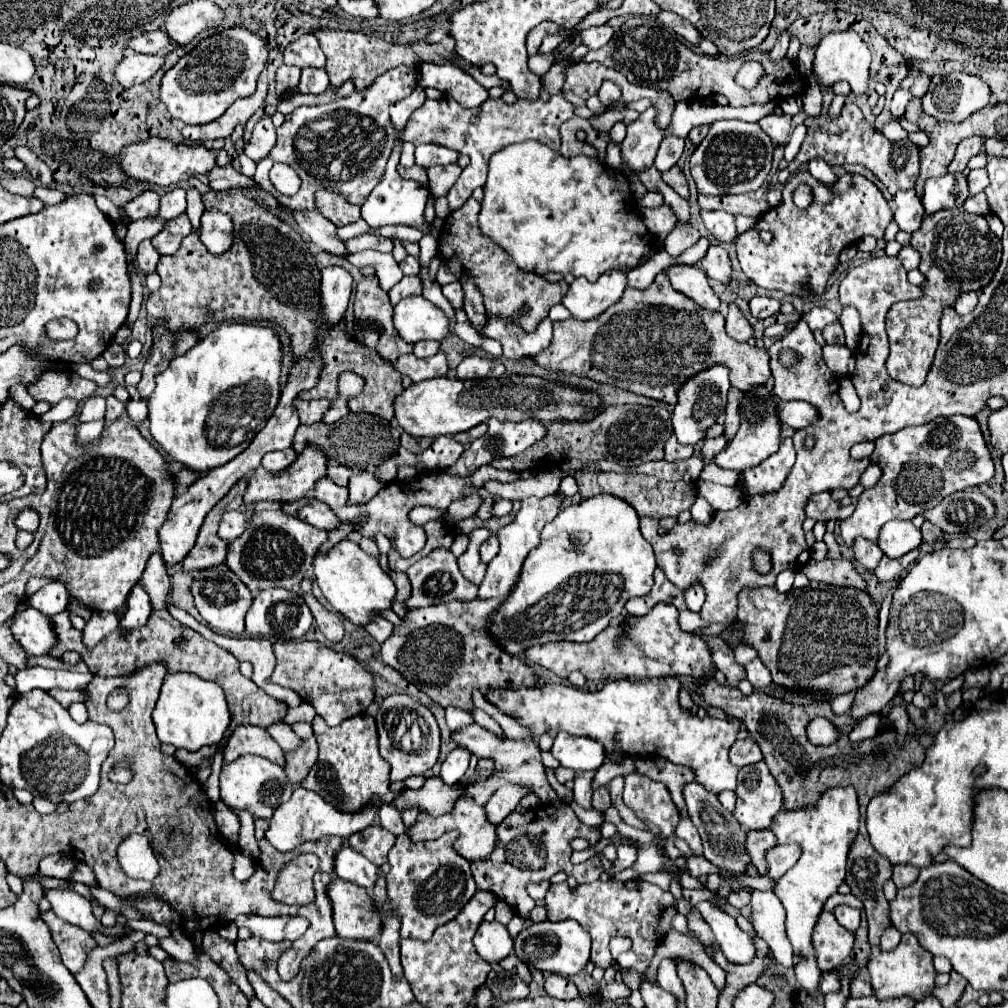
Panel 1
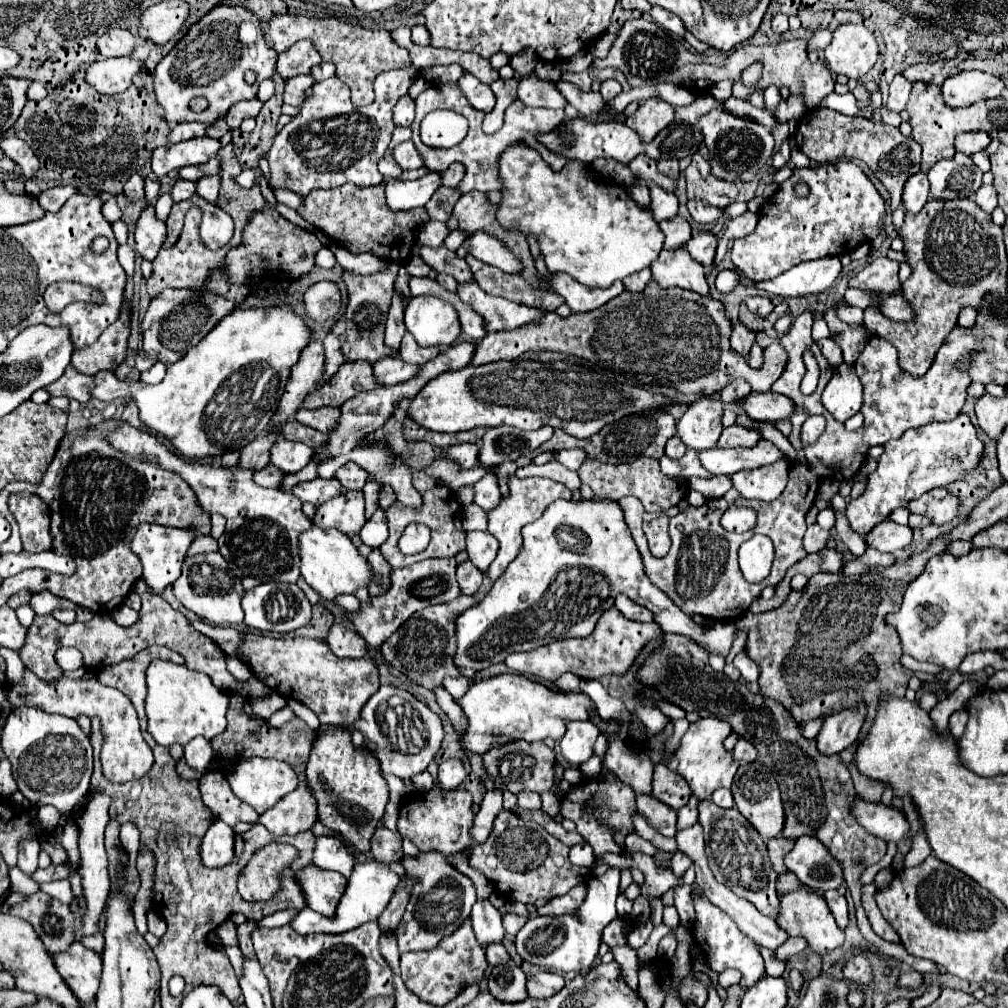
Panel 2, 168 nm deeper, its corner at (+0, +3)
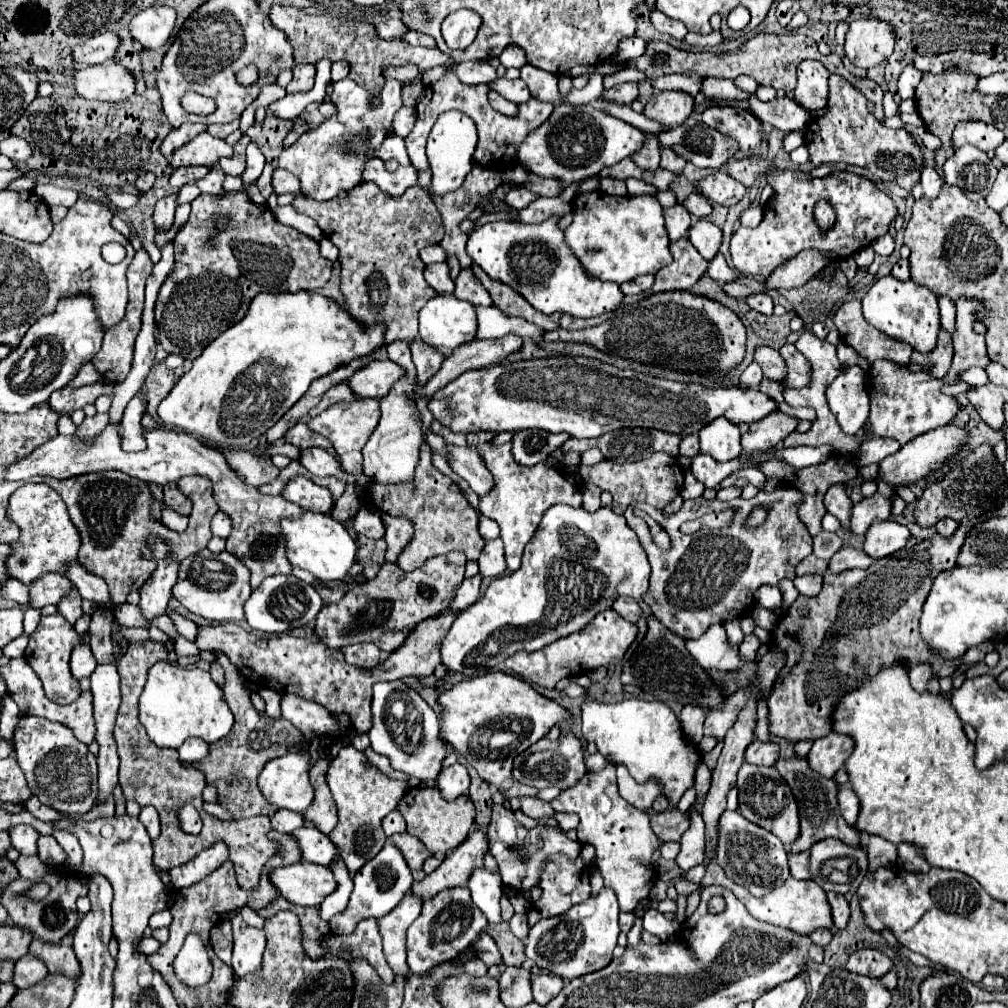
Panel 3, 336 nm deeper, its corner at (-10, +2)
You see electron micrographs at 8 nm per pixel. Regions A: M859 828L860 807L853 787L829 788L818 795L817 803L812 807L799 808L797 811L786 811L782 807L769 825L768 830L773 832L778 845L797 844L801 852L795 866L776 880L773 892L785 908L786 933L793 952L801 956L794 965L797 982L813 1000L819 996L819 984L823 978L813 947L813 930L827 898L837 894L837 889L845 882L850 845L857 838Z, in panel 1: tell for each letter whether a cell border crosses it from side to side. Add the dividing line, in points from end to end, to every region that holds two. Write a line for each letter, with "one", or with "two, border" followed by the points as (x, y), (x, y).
A: one

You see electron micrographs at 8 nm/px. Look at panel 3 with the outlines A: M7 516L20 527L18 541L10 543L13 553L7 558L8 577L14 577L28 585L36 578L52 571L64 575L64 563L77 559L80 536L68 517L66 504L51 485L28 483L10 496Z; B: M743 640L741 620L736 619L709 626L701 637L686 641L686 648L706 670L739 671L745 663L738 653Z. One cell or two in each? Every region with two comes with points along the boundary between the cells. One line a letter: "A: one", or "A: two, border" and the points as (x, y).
A: one
B: two, border (724, 623), (727, 641), (737, 647)

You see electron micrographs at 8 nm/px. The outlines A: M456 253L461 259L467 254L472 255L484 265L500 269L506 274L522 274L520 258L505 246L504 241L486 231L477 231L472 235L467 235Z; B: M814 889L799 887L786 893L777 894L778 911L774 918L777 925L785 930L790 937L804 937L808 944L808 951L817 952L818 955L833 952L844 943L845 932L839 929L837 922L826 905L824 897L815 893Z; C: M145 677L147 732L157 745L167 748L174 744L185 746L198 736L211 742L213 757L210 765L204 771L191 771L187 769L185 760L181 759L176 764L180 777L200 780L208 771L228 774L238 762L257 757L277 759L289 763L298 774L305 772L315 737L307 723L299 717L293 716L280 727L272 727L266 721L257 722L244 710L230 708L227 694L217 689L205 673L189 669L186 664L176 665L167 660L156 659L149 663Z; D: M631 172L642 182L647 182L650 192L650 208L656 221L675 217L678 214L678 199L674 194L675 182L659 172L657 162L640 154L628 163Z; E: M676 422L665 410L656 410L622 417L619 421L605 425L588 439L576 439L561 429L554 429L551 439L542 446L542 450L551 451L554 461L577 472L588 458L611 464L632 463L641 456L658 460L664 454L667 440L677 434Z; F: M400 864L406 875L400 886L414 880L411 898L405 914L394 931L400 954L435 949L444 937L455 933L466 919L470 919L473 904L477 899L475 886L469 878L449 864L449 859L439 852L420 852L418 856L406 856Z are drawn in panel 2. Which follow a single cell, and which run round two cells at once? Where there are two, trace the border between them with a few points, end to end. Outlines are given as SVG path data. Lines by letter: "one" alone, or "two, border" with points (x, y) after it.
A: one
B: one
C: two, border (229, 707), (225, 713), (224, 729), (209, 739)
D: two, border (646, 181), (653, 181), (673, 192)
E: two, border (554, 454), (563, 448), (577, 447), (582, 448), (588, 457)
F: one

